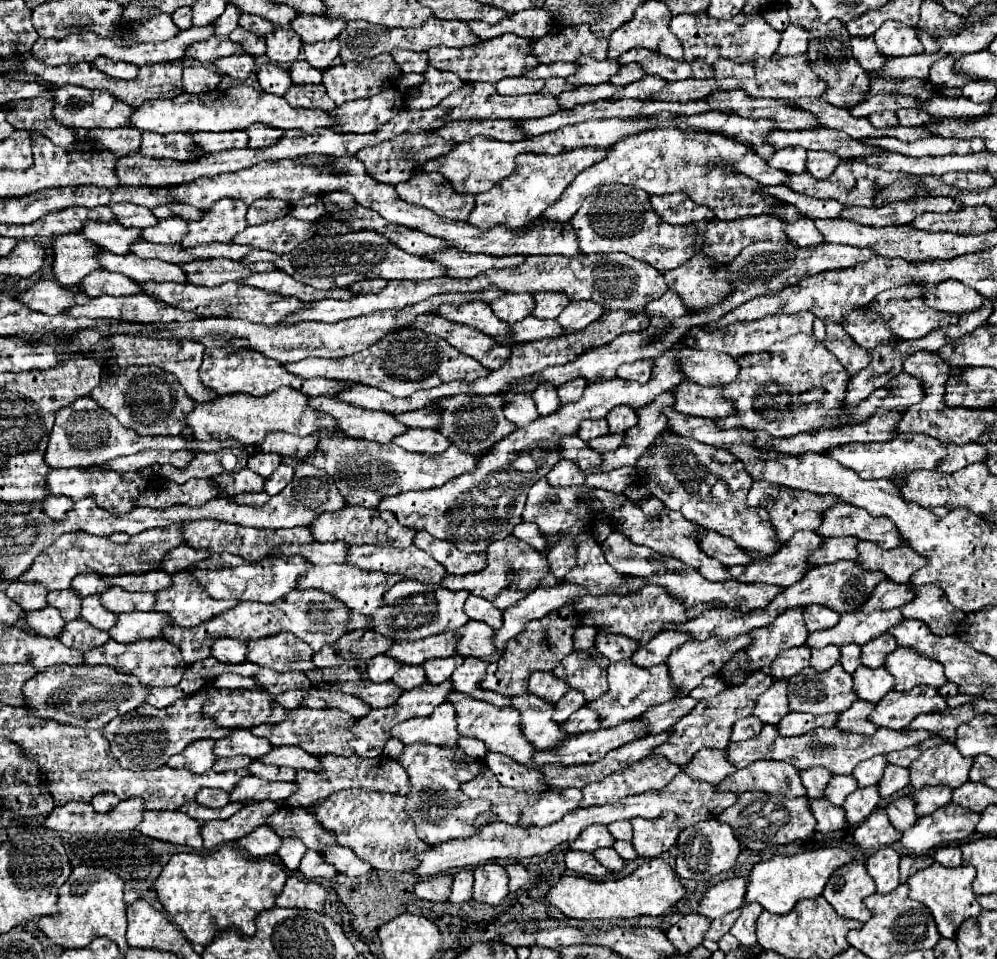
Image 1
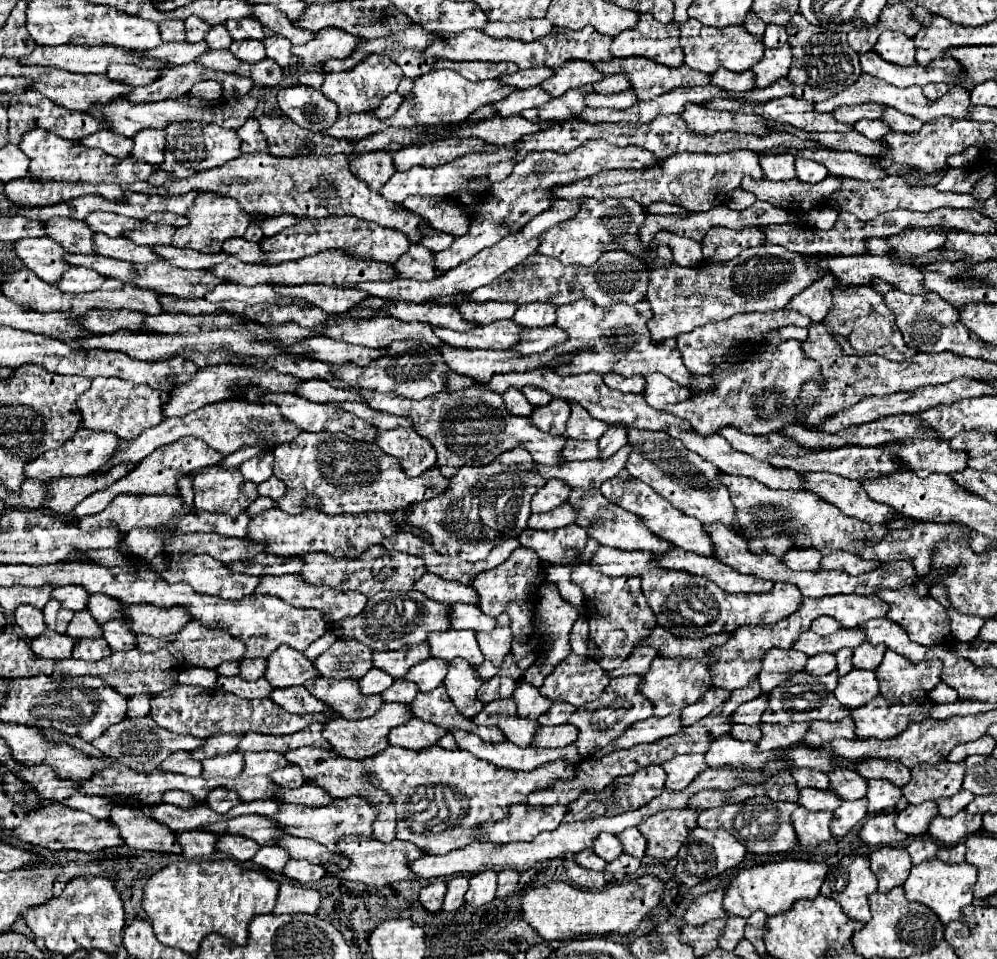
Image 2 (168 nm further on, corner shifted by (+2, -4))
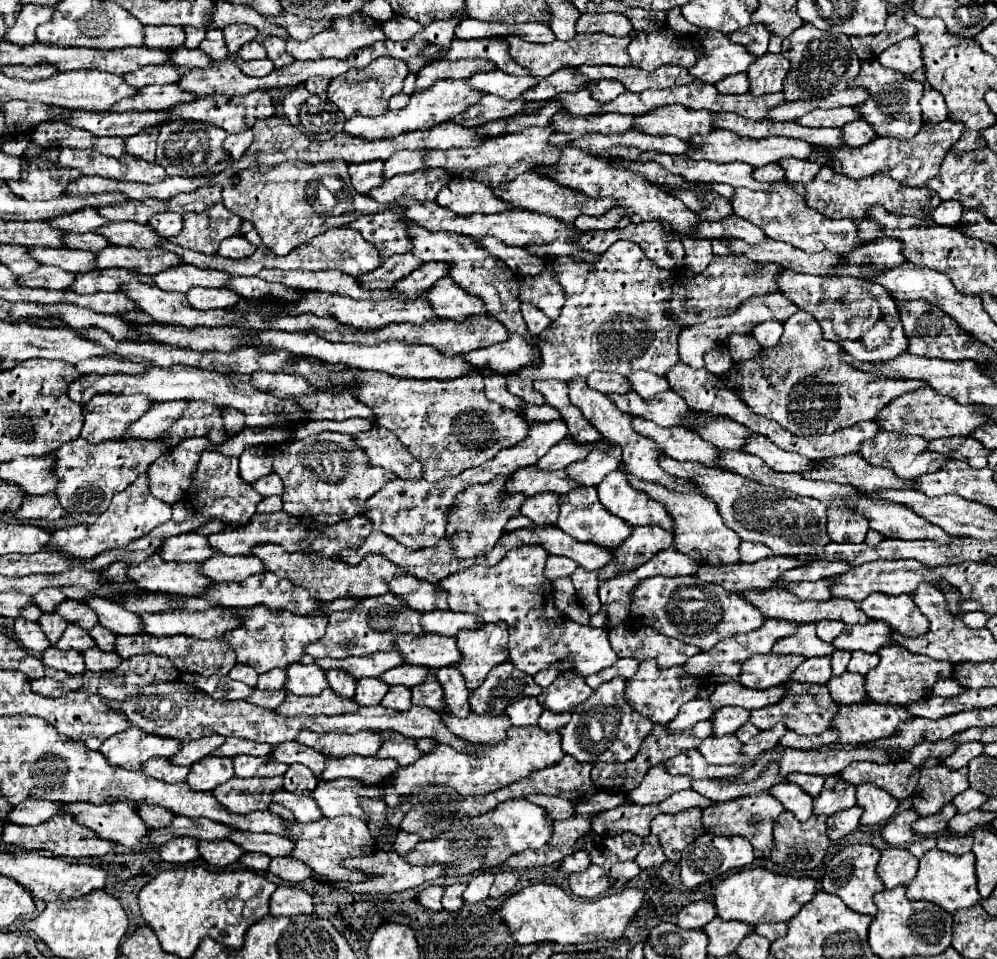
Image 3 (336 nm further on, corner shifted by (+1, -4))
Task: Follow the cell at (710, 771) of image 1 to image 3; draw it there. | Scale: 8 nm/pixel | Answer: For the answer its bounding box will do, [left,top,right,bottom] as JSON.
[628,764,692,804]

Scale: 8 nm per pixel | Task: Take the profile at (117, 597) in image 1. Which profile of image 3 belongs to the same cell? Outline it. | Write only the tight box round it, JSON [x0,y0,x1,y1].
[56,600,98,630]

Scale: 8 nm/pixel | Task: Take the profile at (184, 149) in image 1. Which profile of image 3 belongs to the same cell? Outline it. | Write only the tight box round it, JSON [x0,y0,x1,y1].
[126,126,158,162]

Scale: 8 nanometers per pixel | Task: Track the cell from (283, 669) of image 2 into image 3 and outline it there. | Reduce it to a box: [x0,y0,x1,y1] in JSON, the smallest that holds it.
[284,662,328,696]

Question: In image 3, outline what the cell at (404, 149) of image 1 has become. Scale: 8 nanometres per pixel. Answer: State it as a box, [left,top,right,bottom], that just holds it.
[348,162,384,194]

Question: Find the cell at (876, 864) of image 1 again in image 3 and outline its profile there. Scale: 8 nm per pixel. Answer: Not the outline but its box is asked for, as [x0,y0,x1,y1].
[878,848,918,888]

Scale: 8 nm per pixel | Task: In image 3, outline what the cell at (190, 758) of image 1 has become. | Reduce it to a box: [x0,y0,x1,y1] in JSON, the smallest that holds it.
[144,758,190,782]

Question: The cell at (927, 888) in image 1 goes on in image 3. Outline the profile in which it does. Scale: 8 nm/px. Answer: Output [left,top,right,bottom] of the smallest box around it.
[908,848,980,914]

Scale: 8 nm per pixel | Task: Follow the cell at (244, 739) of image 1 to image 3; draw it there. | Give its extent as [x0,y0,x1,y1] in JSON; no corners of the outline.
[170,734,226,766]

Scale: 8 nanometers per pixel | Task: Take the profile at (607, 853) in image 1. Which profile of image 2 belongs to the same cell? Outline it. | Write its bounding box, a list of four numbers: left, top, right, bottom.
[573,848,605,872]

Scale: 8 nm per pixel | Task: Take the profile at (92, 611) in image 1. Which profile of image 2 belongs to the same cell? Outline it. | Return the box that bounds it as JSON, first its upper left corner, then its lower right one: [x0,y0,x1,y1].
[67,610,101,640]

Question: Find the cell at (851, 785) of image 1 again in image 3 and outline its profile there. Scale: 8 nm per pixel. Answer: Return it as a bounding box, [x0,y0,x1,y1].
[770,782,814,820]

